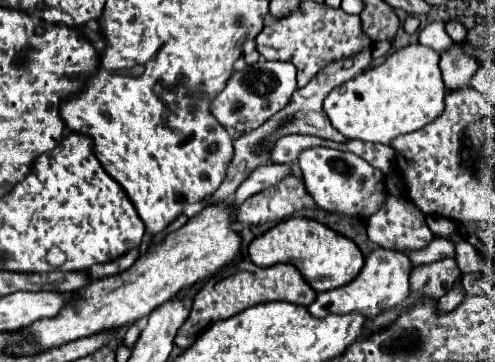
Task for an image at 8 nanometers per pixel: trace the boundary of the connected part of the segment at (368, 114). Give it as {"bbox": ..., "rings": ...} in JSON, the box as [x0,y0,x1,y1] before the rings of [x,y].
{"bbox":[324,44,446,144],"rings":[[[422,44],[404,46],[396,52],[392,52],[380,66],[368,68],[366,72],[358,74],[356,78],[352,78],[352,80],[344,82],[342,86],[334,88],[324,100],[324,112],[328,114],[332,126],[340,134],[344,134],[348,140],[358,138],[358,140],[366,140],[366,142],[390,144],[392,138],[420,130],[444,112],[446,88],[444,88],[444,82],[442,82],[442,72],[440,72],[438,60],[440,60],[438,52],[434,52],[428,46],[422,46]]]}

